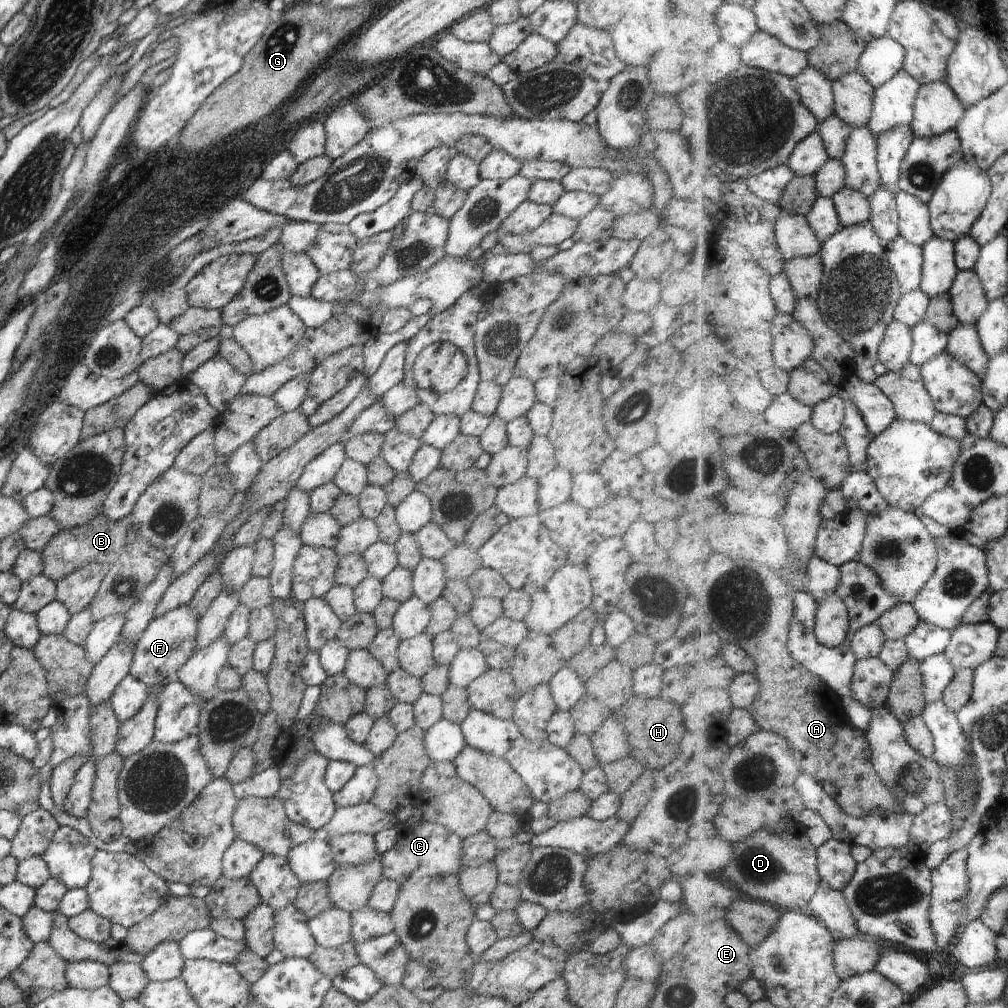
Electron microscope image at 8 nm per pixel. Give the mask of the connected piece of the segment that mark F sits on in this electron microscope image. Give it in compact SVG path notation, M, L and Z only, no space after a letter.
M182 605L152 619L134 644L135 650L129 673L152 690L164 679L173 679L175 672L196 652L197 622L198 617L188 605Z

